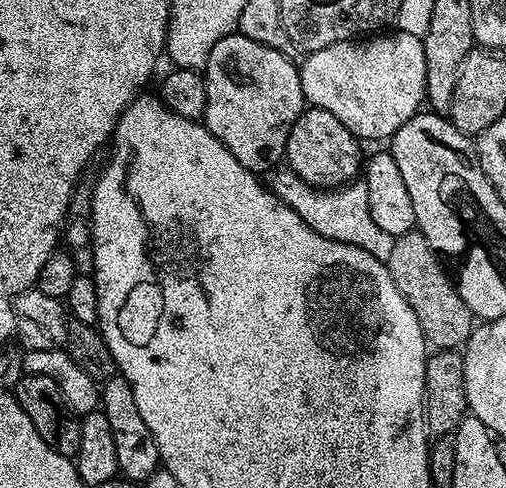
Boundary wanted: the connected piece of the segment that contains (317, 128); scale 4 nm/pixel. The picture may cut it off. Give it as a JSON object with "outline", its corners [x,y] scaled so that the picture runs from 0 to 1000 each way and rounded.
{"outline":[[[607,219],[575,254],[563,330],[607,379],[625,387],[666,387],[711,361],[721,322],[709,316],[709,303],[709,283],[696,277],[674,244],[650,236],[640,223]]]}

